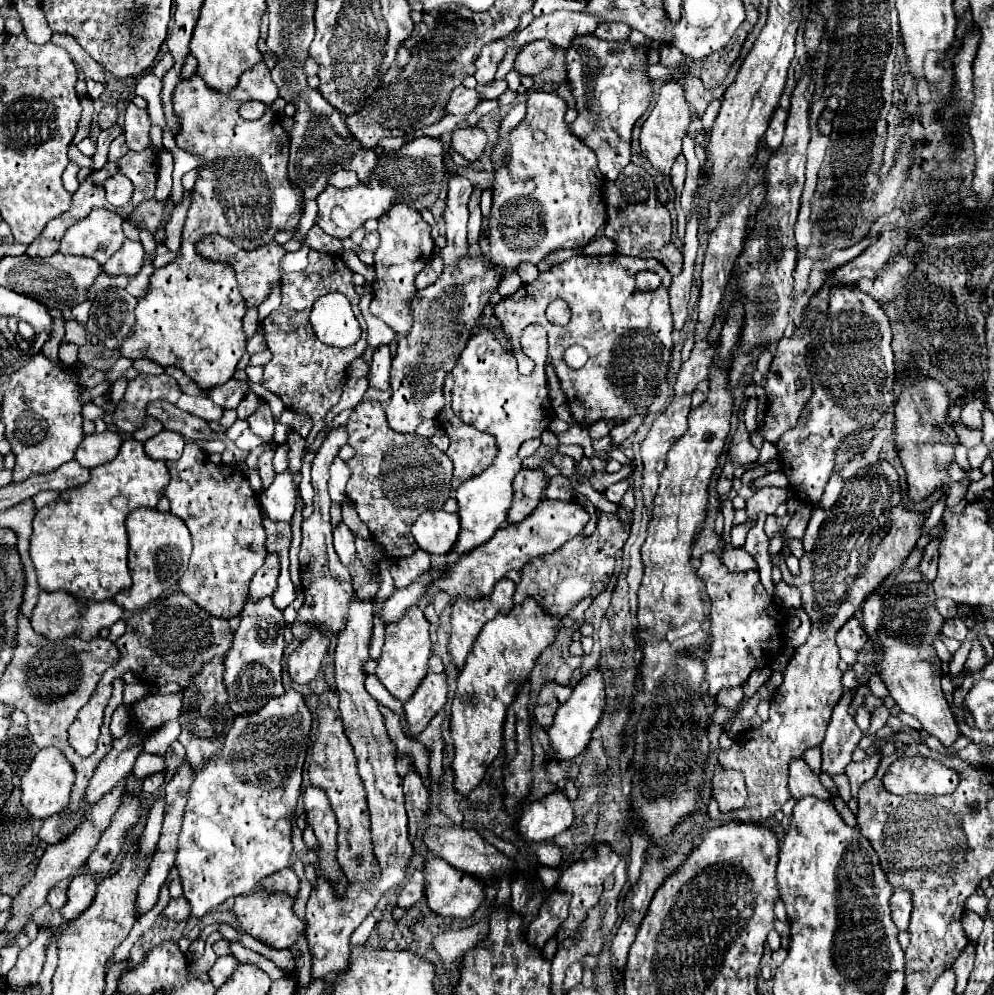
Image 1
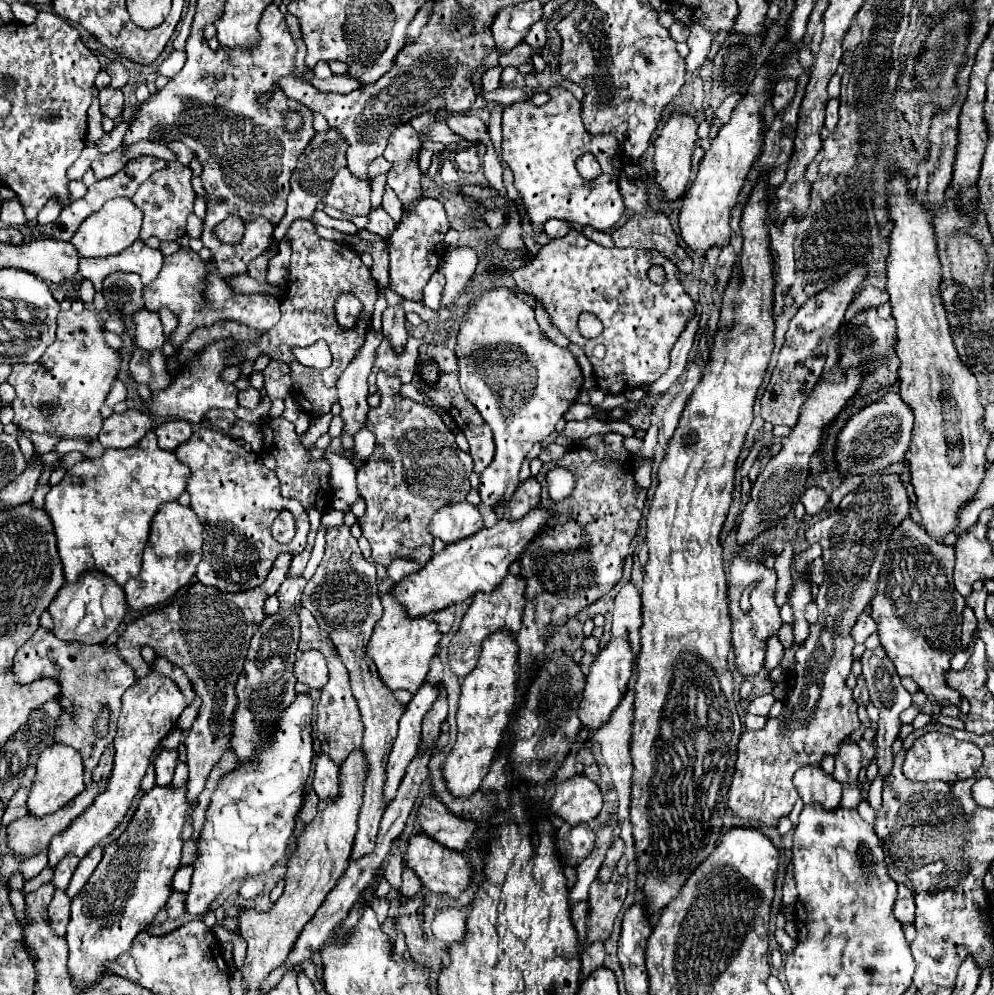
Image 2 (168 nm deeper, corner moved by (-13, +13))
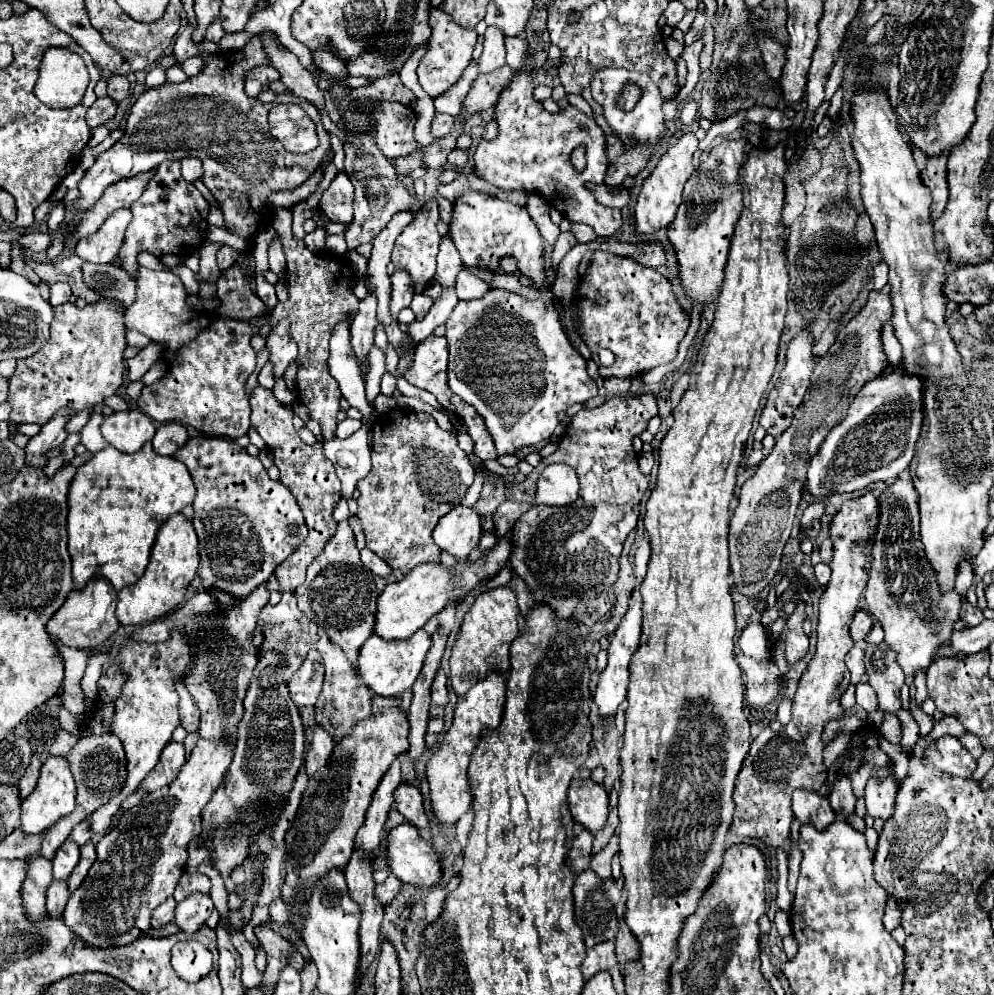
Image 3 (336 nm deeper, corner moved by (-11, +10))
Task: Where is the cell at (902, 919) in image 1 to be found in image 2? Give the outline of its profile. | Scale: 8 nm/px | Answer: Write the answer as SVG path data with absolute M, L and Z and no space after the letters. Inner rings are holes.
M898 885L898 895L894 903L894 917L900 923L912 923L914 921L914 897L906 885Z

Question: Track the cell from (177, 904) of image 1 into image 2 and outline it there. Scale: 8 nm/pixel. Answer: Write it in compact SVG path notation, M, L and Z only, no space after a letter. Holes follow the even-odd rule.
M174 891L170 895L170 899L166 903L166 913L168 913L170 919L176 919L176 917L180 917L184 913L184 899L186 899L184 893L178 893L178 891Z

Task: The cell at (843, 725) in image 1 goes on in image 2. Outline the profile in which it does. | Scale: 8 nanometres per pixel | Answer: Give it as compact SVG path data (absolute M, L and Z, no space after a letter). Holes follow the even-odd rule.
M844 741L836 753L836 769L834 769L834 779L838 783L848 783L854 785L858 779L862 765L860 765L860 747L856 743Z

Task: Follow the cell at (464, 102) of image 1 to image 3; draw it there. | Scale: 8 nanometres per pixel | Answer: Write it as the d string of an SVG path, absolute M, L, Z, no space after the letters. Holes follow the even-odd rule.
M488 26L484 32L484 50L478 60L478 70L482 74L486 74L486 72L492 72L492 70L504 66L504 54L506 54L504 34L498 28Z

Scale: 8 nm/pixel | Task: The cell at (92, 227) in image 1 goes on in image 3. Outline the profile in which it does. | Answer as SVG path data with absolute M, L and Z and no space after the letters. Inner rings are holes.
M120 210L114 212L100 228L96 234L88 236L88 238L80 238L76 242L76 254L82 260L88 262L96 262L96 264L108 264L114 262L114 258L118 256L118 250L124 244L124 234L126 234L126 226L132 220L132 212L130 210Z

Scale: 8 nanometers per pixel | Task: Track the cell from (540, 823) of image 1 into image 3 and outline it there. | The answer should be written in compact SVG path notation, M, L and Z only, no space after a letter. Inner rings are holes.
M574 778L568 788L568 806L576 824L596 832L604 826L608 816L608 794L590 778Z

